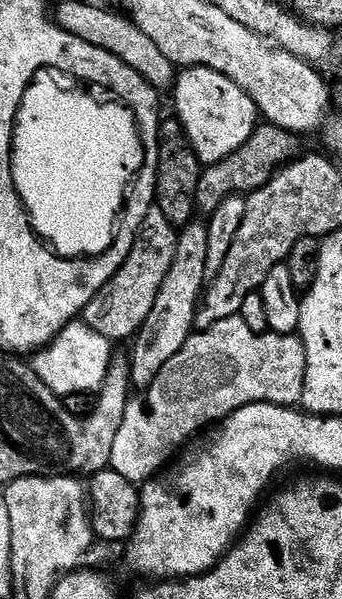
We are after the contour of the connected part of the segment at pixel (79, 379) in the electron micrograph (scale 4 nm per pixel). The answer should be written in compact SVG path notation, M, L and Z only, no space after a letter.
M77 320L69 322L67 326L64 326L60 335L49 346L35 351L31 355L30 365L34 373L42 380L42 384L46 384L46 388L50 388L56 394L65 396L70 393L96 392L103 386L108 375L108 369L114 357L112 349L114 349L112 339L102 336L102 332L94 332L94 328L90 328L82 320Z

